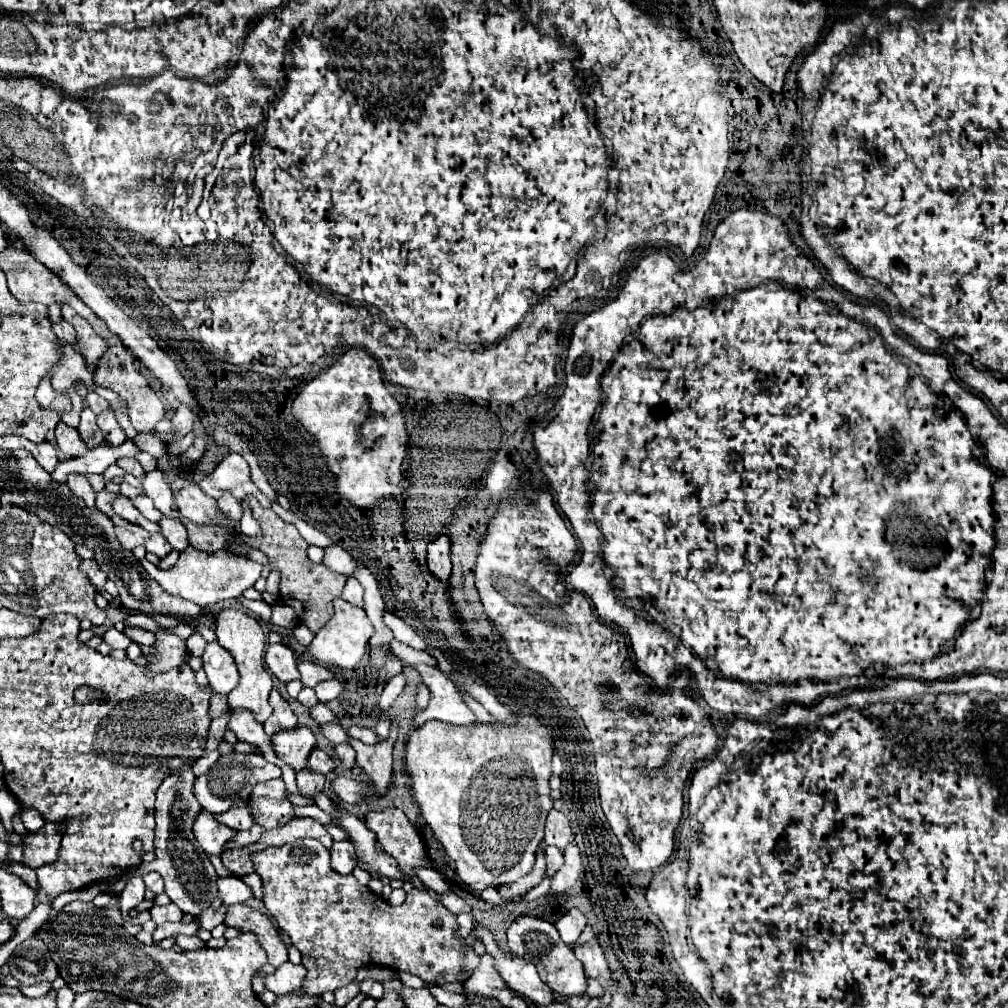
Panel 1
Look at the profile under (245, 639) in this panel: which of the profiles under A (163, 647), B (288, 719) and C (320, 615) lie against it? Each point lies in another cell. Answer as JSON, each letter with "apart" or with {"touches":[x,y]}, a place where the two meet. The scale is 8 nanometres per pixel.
{"A":"apart","B":{"touches":[269,705]},"C":"apart"}

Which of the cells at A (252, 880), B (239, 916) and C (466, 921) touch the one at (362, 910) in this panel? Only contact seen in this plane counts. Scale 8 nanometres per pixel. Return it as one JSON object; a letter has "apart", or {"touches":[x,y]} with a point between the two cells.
{"A":{"touches":[261,883]},"B":{"touches":[272,920]},"C":{"touches":[457,928]}}

